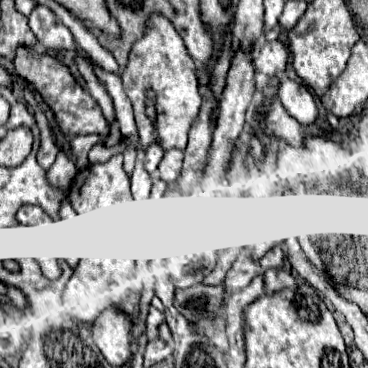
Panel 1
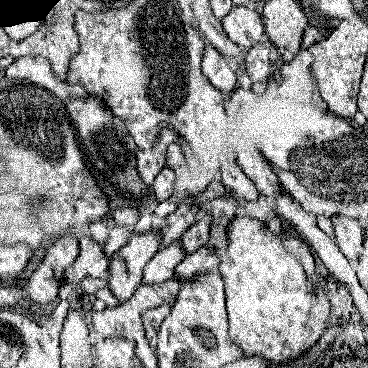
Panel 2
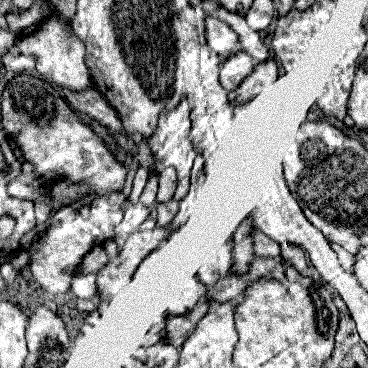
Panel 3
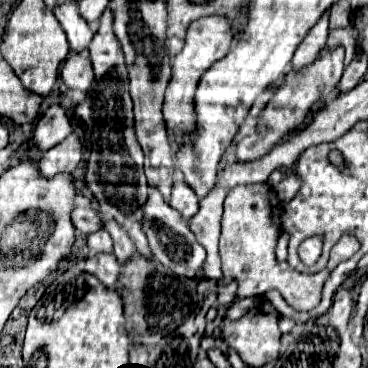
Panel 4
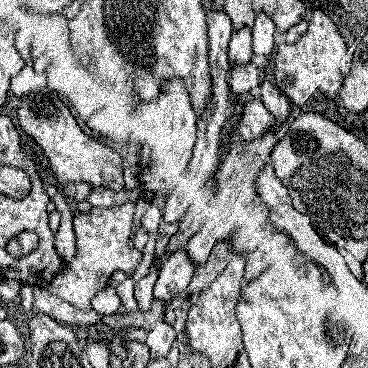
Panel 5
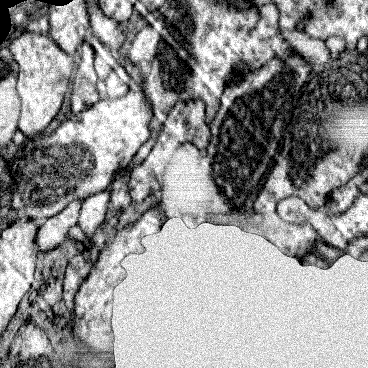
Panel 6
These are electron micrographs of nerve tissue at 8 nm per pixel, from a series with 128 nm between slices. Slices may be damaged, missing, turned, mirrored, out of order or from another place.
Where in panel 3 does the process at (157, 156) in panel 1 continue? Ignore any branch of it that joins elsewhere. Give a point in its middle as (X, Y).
(136, 215)

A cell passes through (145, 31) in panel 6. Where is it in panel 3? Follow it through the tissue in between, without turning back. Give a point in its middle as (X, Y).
(219, 36)

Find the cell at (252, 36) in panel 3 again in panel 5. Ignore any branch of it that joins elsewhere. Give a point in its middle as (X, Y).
(278, 104)

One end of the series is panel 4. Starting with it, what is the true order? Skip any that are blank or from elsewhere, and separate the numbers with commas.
4, 1, 5, 3, 2, 6

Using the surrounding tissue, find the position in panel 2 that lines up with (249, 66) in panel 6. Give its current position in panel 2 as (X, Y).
(105, 80)

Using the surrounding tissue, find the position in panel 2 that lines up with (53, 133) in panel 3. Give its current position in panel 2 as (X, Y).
(50, 142)

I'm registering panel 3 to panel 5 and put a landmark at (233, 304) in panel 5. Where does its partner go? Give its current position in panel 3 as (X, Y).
(235, 335)

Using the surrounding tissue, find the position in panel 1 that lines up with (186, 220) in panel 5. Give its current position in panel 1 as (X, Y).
(178, 174)

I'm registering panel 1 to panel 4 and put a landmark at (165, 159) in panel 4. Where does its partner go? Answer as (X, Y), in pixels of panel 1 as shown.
(194, 133)

